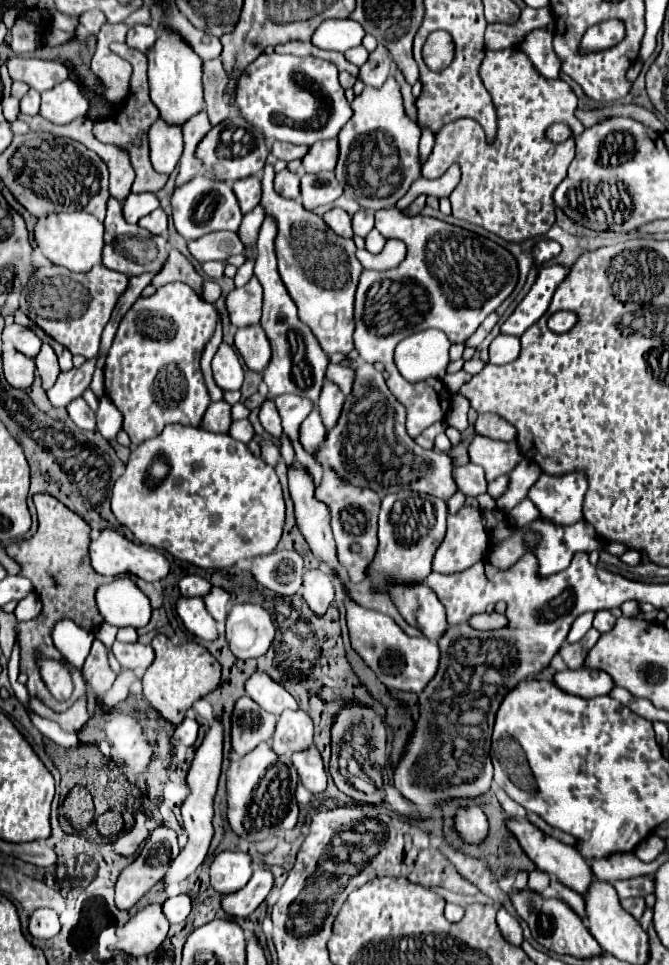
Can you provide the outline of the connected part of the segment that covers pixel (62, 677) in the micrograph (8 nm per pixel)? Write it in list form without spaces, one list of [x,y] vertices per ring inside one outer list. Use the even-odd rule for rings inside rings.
[[[36,652],[36,664],[40,668],[40,676],[42,676],[46,688],[50,690],[50,694],[60,702],[68,700],[72,696],[74,682],[72,682],[72,672],[66,666],[66,662],[52,660],[52,658],[46,658],[40,652]]]

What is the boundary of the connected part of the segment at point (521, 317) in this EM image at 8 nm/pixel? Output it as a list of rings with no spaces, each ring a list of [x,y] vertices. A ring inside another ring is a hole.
[[[542,266],[538,280],[534,282],[526,298],[518,304],[512,316],[502,324],[502,334],[522,336],[524,330],[528,330],[534,322],[538,322],[548,310],[552,294],[556,286],[566,278],[566,274],[568,270],[564,266],[548,266],[548,268]]]

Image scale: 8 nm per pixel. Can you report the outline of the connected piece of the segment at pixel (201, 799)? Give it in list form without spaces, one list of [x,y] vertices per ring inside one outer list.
[[[214,722],[212,728],[206,734],[202,746],[198,748],[198,752],[194,756],[192,768],[190,768],[188,778],[186,778],[188,786],[190,786],[190,796],[182,804],[182,826],[188,832],[188,842],[182,848],[182,852],[178,854],[180,860],[174,860],[170,864],[170,870],[164,876],[166,886],[168,884],[178,884],[178,882],[186,880],[190,874],[194,874],[196,868],[204,862],[204,858],[208,854],[208,846],[210,846],[210,840],[212,840],[212,834],[214,834],[214,830],[212,830],[212,816],[214,816],[212,802],[214,802],[216,784],[218,784],[218,776],[220,776],[220,764],[222,764],[222,738],[224,738],[222,724]]]

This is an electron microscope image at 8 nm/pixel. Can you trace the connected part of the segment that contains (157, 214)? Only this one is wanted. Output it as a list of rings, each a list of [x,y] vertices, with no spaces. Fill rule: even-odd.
[[[158,208],[158,210],[154,210],[152,214],[140,218],[138,224],[140,224],[142,228],[150,230],[152,234],[166,234],[166,230],[168,230],[168,216],[166,216],[166,212],[164,212],[162,208]]]

